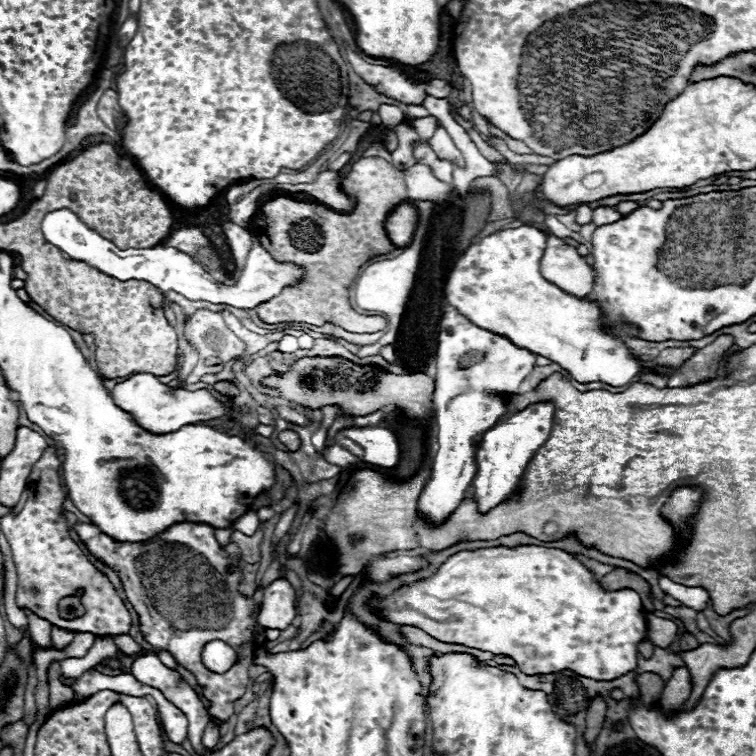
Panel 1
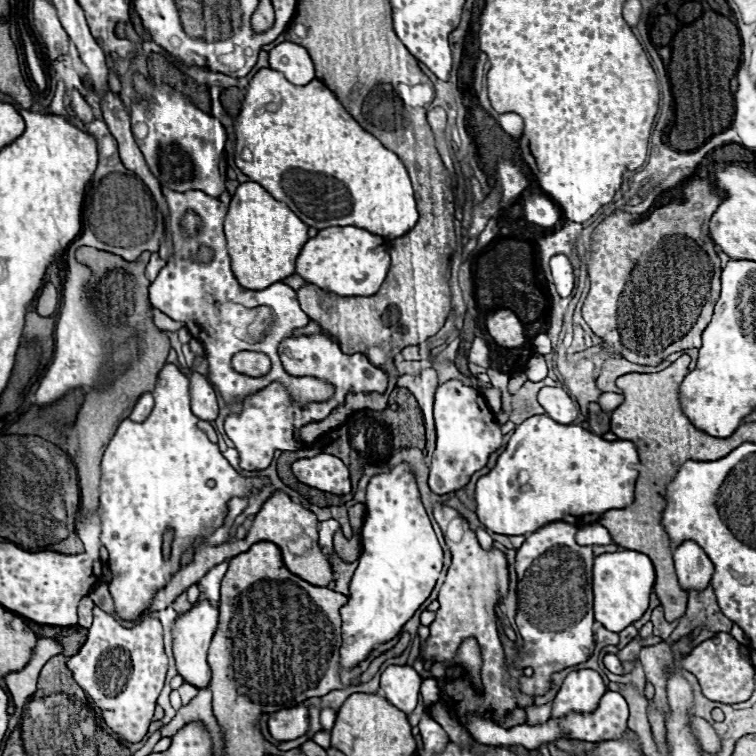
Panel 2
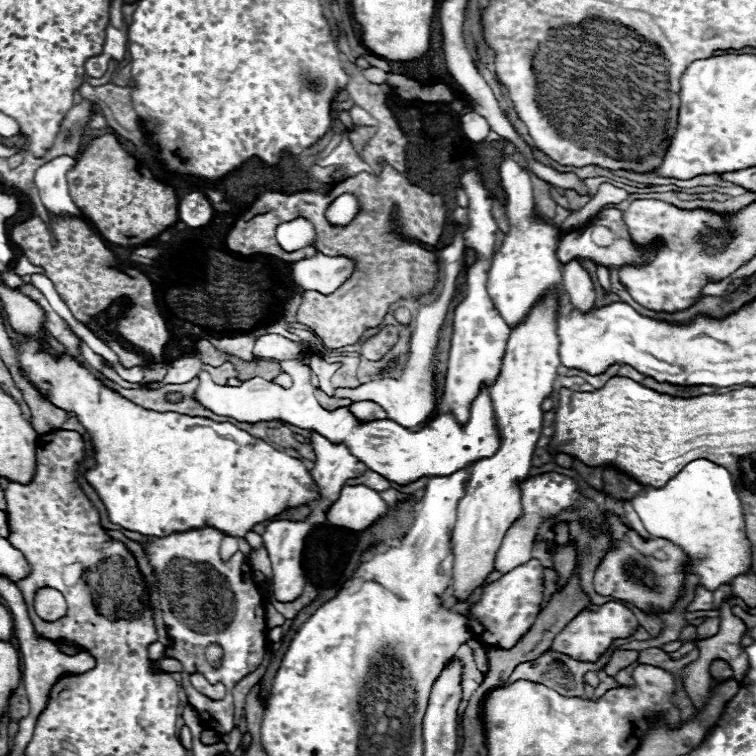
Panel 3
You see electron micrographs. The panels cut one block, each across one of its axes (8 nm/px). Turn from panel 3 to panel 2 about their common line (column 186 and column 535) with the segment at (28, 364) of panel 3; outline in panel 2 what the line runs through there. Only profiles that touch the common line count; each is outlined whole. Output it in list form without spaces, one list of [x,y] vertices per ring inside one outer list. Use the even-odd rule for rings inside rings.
[[[546,414],[532,416],[516,426],[496,466],[476,482],[476,514],[488,532],[504,536],[526,536],[550,522],[568,522],[578,528],[590,526],[598,522],[606,510],[626,508],[634,500],[636,466],[638,452],[628,440],[608,442],[582,426],[558,424]]]

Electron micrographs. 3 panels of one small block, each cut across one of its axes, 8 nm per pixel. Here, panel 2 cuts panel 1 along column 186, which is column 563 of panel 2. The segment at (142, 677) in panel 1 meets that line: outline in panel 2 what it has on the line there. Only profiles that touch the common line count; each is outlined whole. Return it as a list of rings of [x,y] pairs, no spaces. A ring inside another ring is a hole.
[[[576,670],[570,672],[554,698],[550,718],[564,718],[566,714],[580,712],[592,714],[598,708],[598,698],[606,692],[606,686],[598,672]]]

